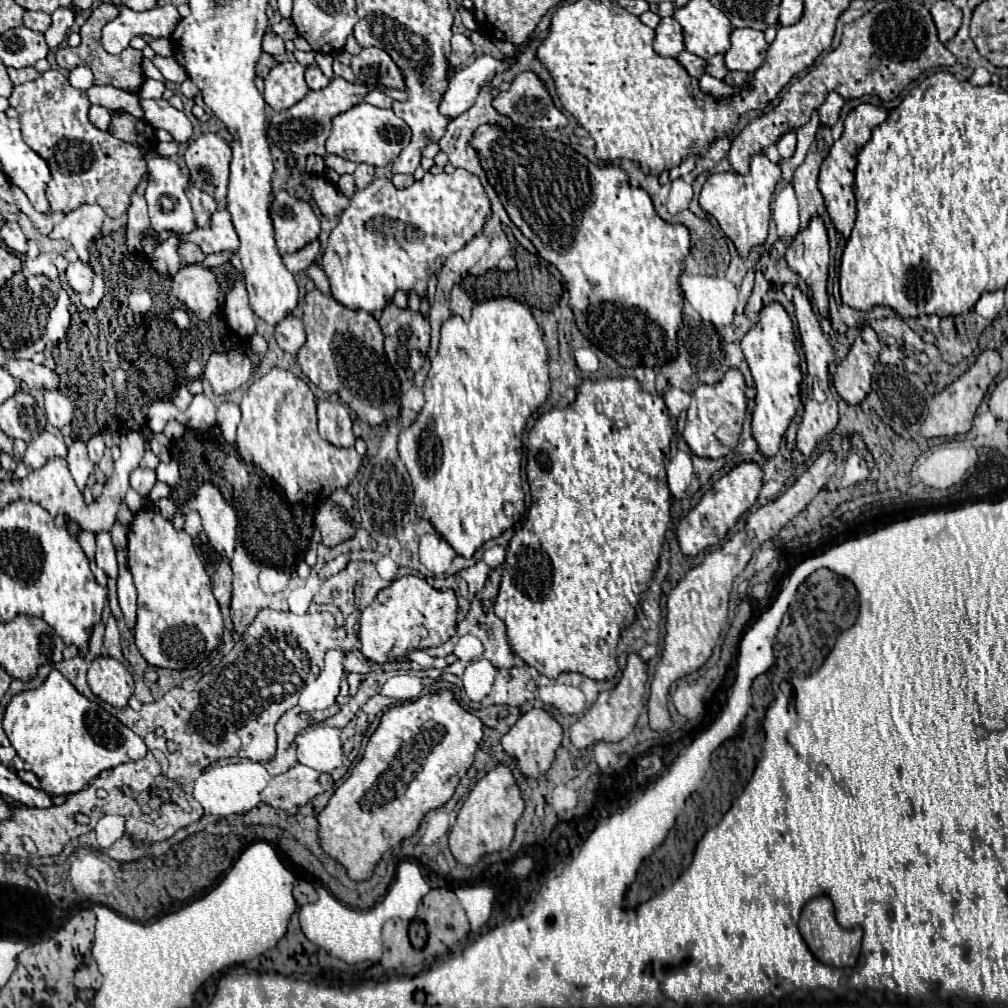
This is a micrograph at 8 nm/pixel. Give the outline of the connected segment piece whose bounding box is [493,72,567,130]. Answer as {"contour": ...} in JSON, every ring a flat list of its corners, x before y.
{"contour":[[533,72,519,74,509,92,495,96,493,106,501,114,509,116,515,124,525,128,557,130,567,124,567,118,555,108,543,82]]}

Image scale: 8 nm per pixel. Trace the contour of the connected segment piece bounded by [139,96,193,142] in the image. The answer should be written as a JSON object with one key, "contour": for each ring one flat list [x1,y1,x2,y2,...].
{"contour":[[139,96,139,104,143,110,143,122,149,126,167,130,175,142,187,142,191,138,193,130,189,118,181,110,173,108,167,100,147,100]]}

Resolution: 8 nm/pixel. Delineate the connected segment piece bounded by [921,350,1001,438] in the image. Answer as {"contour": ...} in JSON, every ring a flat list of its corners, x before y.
{"contour":[[985,350,977,356,975,364,961,374,951,386,947,386,943,392,939,392,931,402,929,402,929,416,921,426,921,434,925,438,935,438,935,436,963,436,973,428,973,416,989,388,989,384,995,380,995,376,1001,370,1001,356,997,350]]}

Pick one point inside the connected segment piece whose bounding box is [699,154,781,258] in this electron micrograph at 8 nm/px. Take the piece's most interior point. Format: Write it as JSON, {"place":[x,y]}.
{"place":[741,204]}

